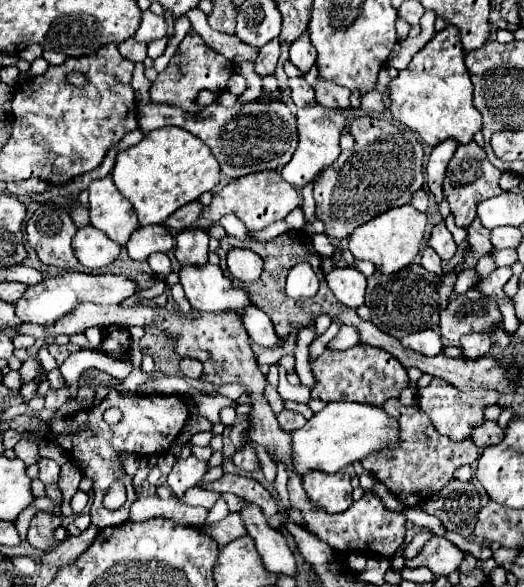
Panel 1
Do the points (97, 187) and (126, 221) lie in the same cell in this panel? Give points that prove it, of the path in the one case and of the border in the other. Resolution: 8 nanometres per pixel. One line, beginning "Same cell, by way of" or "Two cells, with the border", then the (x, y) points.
Same cell, by way of (109, 203)

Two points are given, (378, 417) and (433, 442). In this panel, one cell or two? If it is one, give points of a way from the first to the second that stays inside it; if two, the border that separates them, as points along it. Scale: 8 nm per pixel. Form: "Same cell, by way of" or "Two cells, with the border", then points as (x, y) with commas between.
Two cells, with the border (361, 462), (372, 454), (397, 448), (401, 444), (399, 422), (393, 416), (390, 416), (383, 406)

